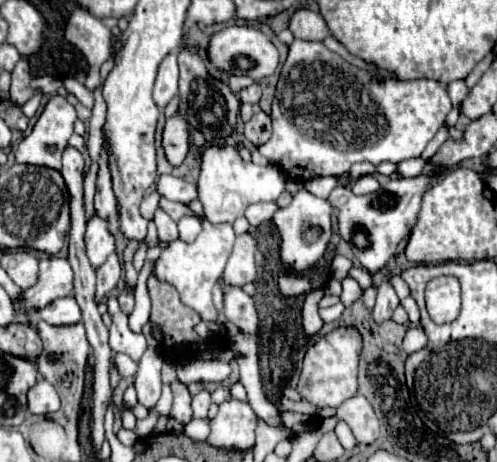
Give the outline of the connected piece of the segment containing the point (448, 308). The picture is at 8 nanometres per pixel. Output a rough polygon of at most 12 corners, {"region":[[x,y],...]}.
{"region":[[437,277],[425,289],[435,323],[451,323],[461,309],[455,277]]}

